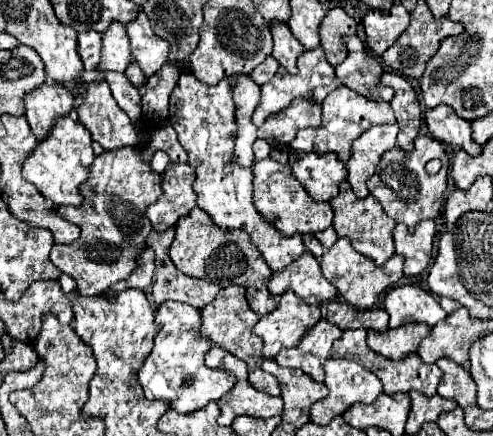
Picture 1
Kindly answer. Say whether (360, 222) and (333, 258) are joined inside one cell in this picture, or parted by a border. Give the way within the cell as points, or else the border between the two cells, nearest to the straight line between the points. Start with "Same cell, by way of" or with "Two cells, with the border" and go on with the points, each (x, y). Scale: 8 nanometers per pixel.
Two cells, with the border (339, 238), (347, 237), (358, 253), (373, 259), (374, 263), (379, 266), (383, 265), (395, 254)

